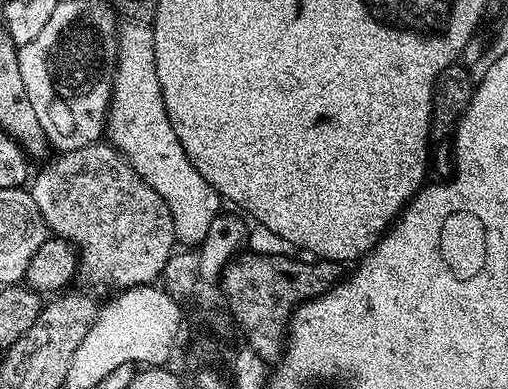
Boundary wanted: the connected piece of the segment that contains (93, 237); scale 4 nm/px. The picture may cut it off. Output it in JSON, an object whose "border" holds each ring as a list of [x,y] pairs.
{"border":[[[100,141],[90,143],[81,149],[73,149],[65,151],[54,156],[50,161],[44,162],[43,167],[39,171],[39,176],[32,178],[29,183],[29,190],[33,201],[37,205],[37,209],[41,209],[41,217],[47,223],[48,232],[54,233],[60,239],[68,239],[69,242],[75,244],[79,253],[79,270],[78,278],[84,279],[91,287],[127,287],[126,289],[143,289],[162,276],[166,262],[169,261],[171,255],[176,250],[177,240],[175,230],[173,229],[173,217],[169,213],[169,205],[165,205],[165,201],[160,195],[149,186],[149,184],[135,172],[133,165],[128,161],[117,148],[112,147],[110,142]]]}

